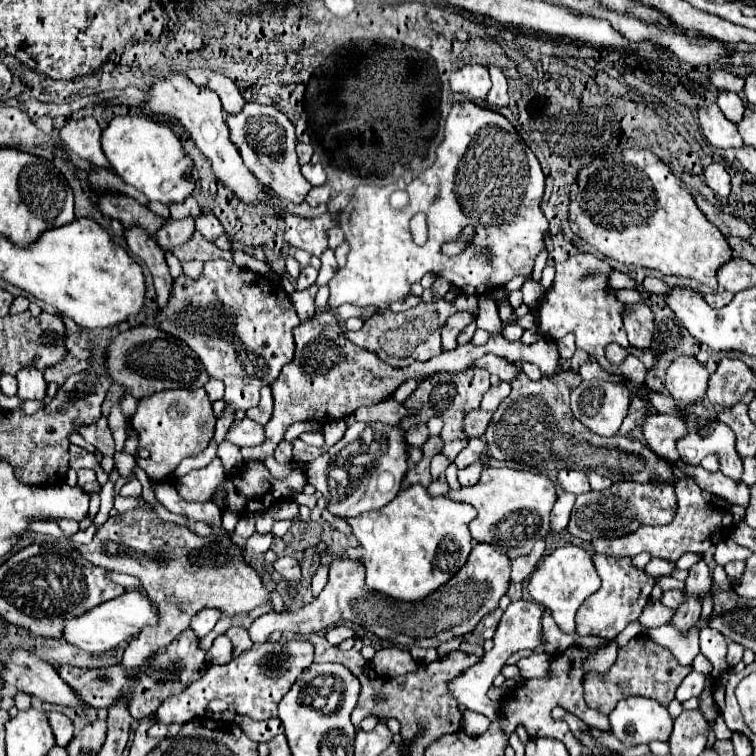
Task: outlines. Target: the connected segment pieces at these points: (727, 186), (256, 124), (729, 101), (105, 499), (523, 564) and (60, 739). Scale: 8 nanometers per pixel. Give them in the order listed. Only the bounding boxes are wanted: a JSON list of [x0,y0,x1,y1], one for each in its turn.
[[705,164,731,196],[225,102,311,204],[717,90,745,124],[95,480,115,526],[511,540,545,582],[47,712,73,746]]

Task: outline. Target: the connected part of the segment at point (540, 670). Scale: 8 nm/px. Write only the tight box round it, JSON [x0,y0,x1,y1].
[517,654,553,680]

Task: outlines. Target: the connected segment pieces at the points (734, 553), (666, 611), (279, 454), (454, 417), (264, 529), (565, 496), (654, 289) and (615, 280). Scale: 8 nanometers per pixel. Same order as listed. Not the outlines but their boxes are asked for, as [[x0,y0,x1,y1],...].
[[715,540,753,564],[639,600,673,628],[275,440,293,464],[403,368,489,442],[255,511,274,534],[551,492,575,532],[641,276,669,296],[609,272,635,288]]

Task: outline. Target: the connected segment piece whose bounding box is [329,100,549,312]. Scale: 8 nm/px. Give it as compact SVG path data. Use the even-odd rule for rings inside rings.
M461 100L453 104L447 122L445 122L445 134L443 142L437 146L437 158L433 166L425 168L415 176L409 184L401 180L401 190L409 194L409 204L403 210L395 210L389 204L389 196L397 190L397 184L389 186L357 186L355 194L351 196L345 210L341 210L337 224L345 234L345 240L349 244L349 256L343 270L337 270L337 274L329 282L329 306L337 308L345 302L357 304L357 306L375 306L377 312L385 312L387 304L403 300L409 296L411 284L419 282L427 272L433 272L435 276L445 278L449 284L455 284L459 292L483 296L491 292L491 288L505 286L513 276L525 274L531 276L535 256L545 250L543 236L549 228L547 218L543 216L539 204L543 198L545 178L539 166L537 156L531 152L531 148L523 142L523 138L517 134L517 130L511 126L511 122L501 116L499 112L481 108L469 100ZM417 214L427 214L427 226L429 226L429 238L423 246L417 246L409 232L409 220ZM471 224L477 230L477 236L473 244L465 248L459 256L443 256L441 246L445 242L457 240L461 230ZM487 250L491 254L491 260L479 260L479 254Z

